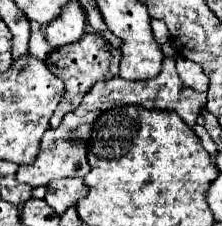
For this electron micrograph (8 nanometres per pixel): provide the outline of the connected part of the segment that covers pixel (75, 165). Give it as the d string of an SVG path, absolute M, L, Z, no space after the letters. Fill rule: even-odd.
M163 57L161 73L155 79L125 81L121 77L113 77L109 81L99 81L85 95L81 105L61 119L61 125L57 129L45 131L37 159L31 165L19 165L17 181L27 183L31 187L39 187L39 185L49 185L53 179L61 179L61 177L85 177L91 169L87 163L87 143L91 137L91 129L103 111L109 111L113 107L123 107L123 105L171 111L171 113L177 113L189 127L193 127L203 103L205 103L205 93L197 93L189 89L179 79L173 57Z

